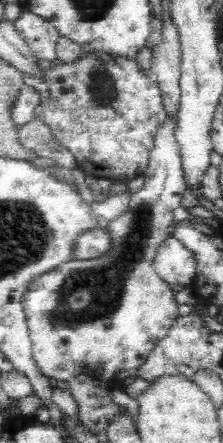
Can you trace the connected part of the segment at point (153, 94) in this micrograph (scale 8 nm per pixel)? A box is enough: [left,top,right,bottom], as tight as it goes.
[31,51,168,184]

